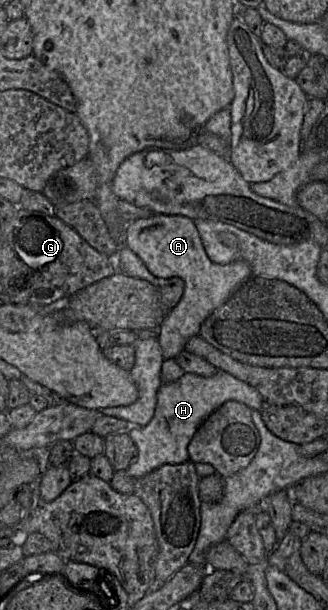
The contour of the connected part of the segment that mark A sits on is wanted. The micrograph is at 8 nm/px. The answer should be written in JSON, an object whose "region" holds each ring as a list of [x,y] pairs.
{"region":[[[152,214],[148,218],[127,223],[124,245],[137,254],[158,279],[180,277],[185,282],[180,301],[167,312],[157,329],[164,359],[175,358],[191,337],[199,335],[203,321],[237,288],[253,277],[250,266],[244,260],[225,265],[211,261],[194,221],[182,215]]]}

